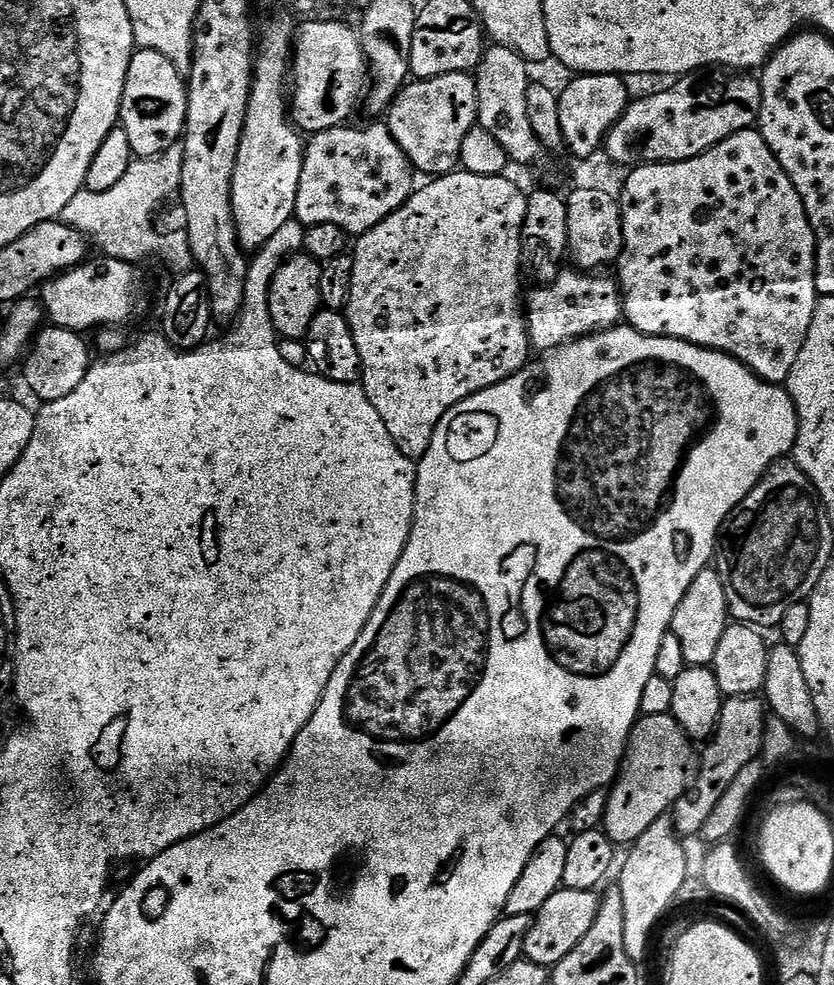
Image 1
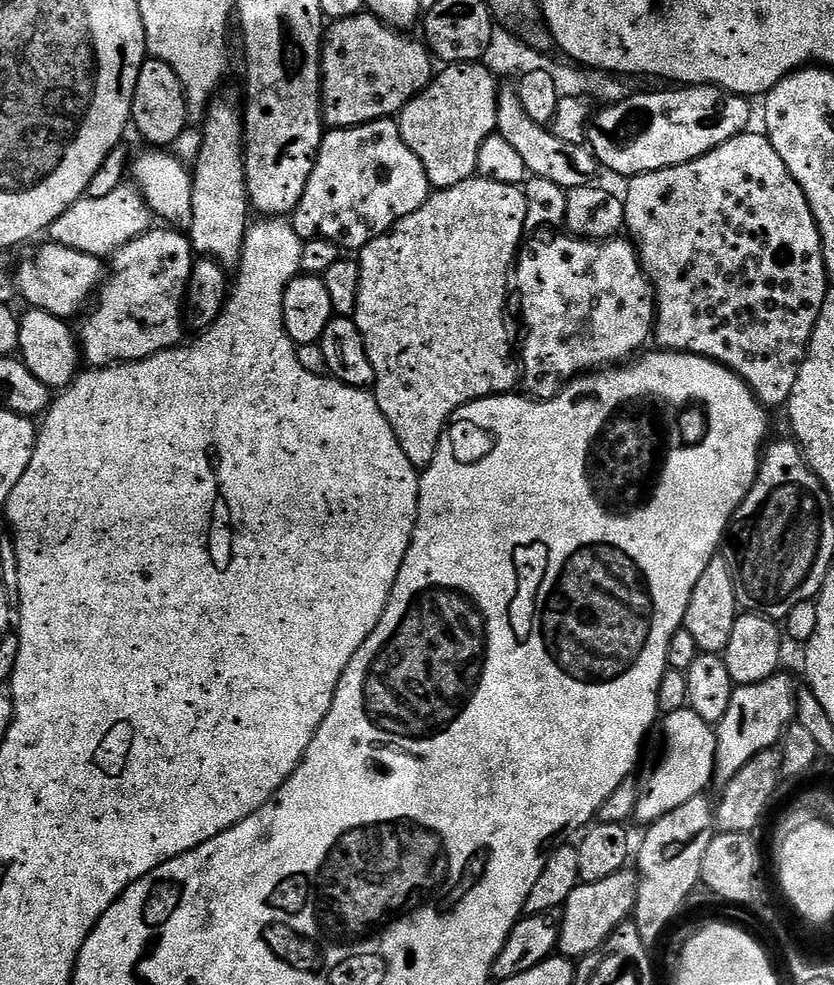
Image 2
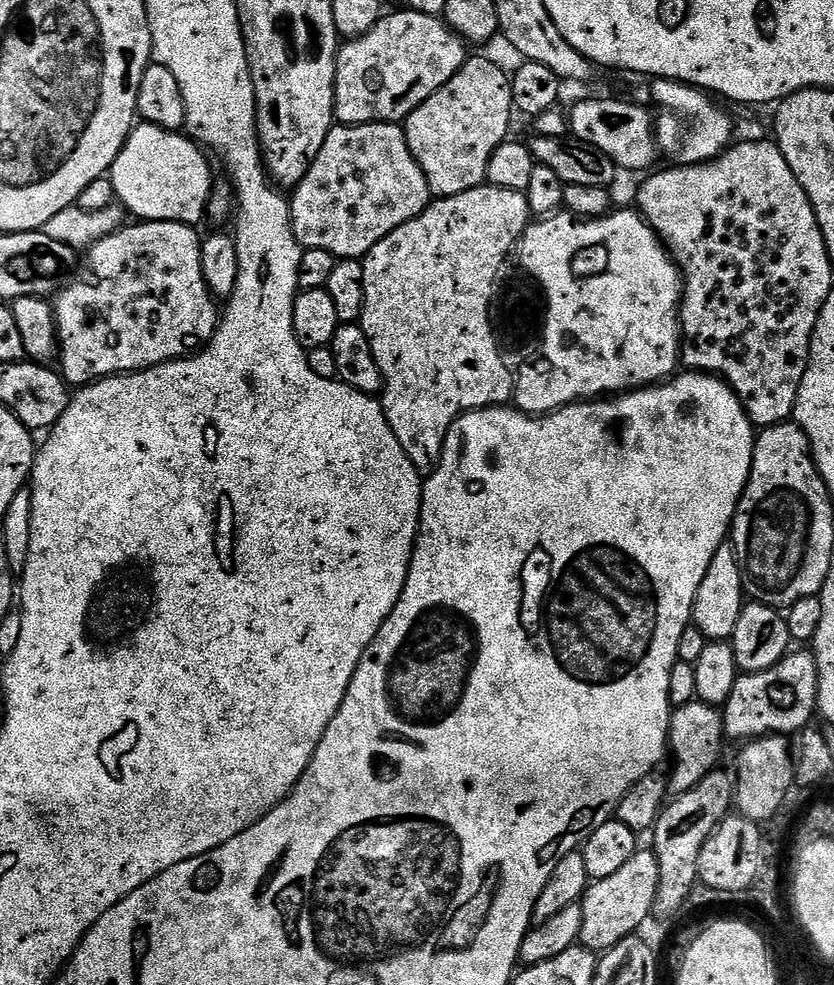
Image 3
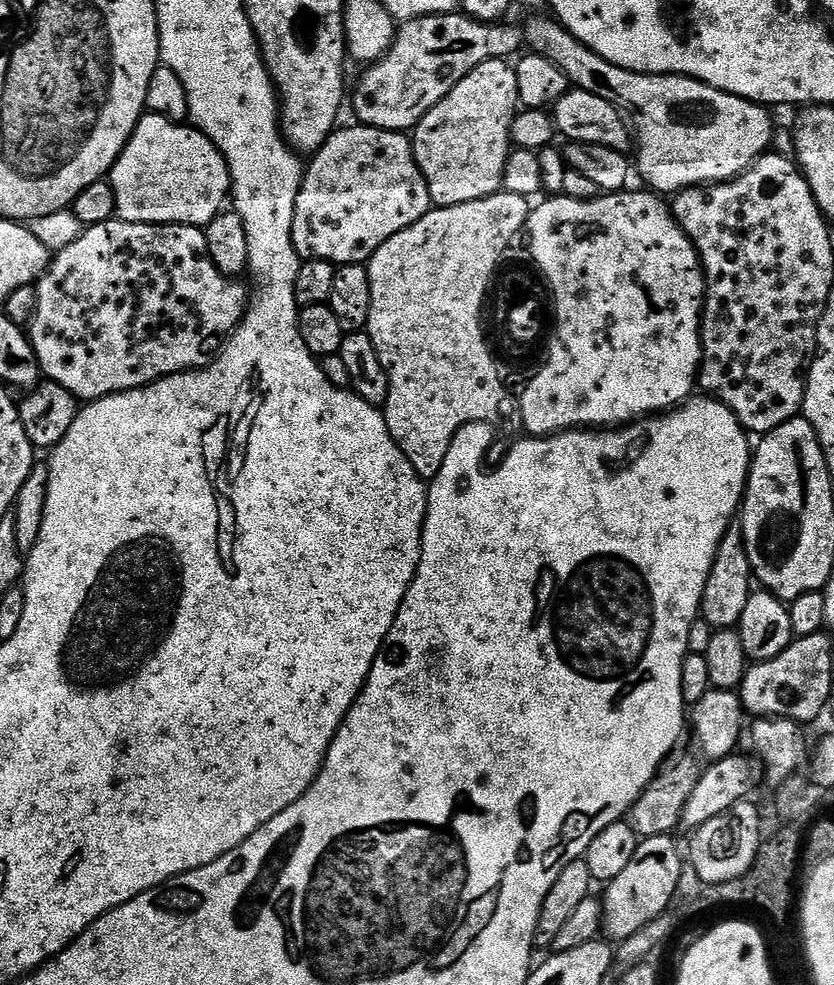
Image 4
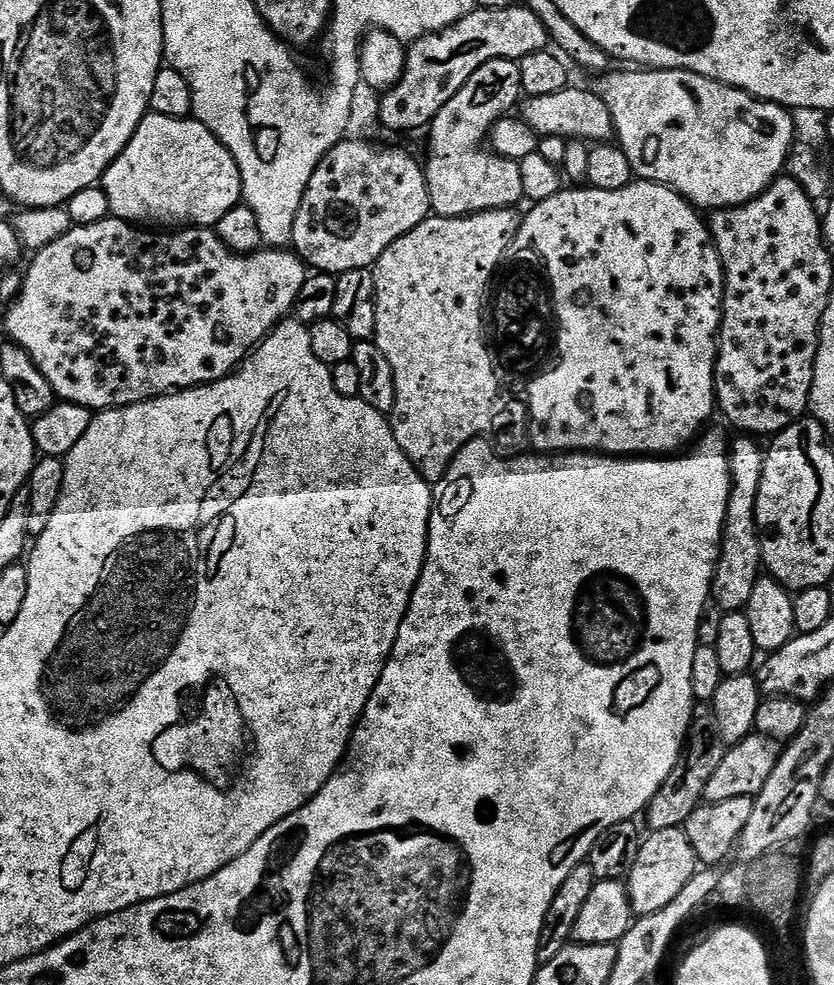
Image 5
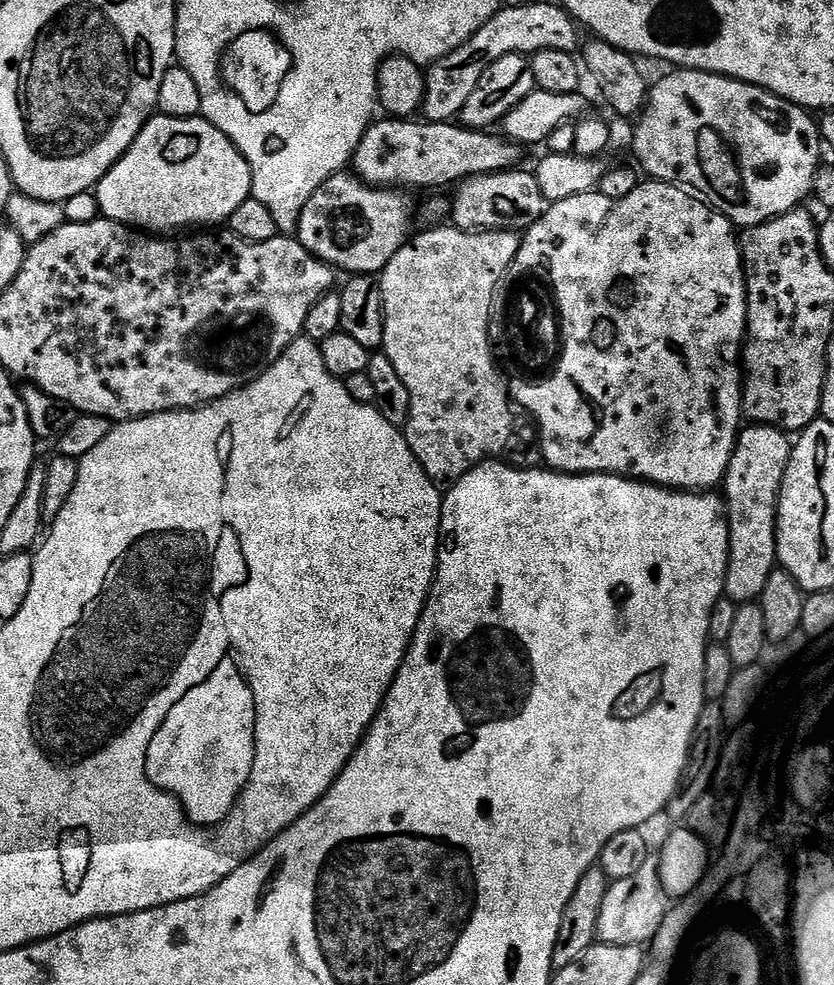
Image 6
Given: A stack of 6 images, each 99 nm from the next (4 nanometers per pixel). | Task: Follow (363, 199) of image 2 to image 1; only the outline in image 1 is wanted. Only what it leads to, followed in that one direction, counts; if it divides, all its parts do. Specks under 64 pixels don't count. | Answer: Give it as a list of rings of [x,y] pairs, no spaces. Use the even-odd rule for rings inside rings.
[[[368,122],[365,128],[331,128],[317,132],[307,141],[304,180],[300,184],[300,200],[296,203],[295,219],[301,225],[334,224],[347,232],[349,237],[359,238],[374,226],[394,214],[412,197],[414,169],[412,161],[398,146],[392,131],[384,122]]]

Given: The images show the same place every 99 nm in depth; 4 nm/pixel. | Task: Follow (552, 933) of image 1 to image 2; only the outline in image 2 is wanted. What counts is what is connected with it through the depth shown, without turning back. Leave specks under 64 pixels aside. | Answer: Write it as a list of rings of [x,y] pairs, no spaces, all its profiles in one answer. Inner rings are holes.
[[[625,870],[602,878],[602,882],[579,883],[562,909],[559,955],[583,958],[604,947],[604,943],[635,913],[640,893],[640,878],[635,871]]]

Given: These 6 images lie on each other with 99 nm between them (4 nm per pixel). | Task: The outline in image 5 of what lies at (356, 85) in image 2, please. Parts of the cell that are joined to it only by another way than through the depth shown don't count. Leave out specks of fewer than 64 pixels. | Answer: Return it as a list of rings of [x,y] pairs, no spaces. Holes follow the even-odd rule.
[[[477,6],[473,12],[466,14],[458,22],[446,26],[440,32],[431,32],[429,36],[423,36],[421,40],[411,41],[408,48],[408,57],[404,67],[404,76],[392,88],[388,89],[379,97],[380,120],[392,132],[412,132],[415,128],[427,129],[433,118],[466,86],[466,82],[486,62],[491,60],[514,60],[520,61],[531,52],[542,52],[549,47],[550,41],[546,26],[538,22],[538,14],[531,12],[529,8],[517,6],[514,8],[503,8],[502,10],[490,10]]]

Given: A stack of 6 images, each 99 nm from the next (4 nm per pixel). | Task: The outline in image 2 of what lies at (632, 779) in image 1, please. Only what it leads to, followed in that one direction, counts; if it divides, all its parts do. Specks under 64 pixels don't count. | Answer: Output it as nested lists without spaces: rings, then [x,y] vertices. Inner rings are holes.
[[[683,708],[682,710],[674,710],[673,712],[667,713],[663,717],[662,720],[662,728],[664,724],[664,753],[660,756],[660,761],[656,764],[656,769],[653,770],[652,773],[648,776],[648,781],[645,779],[643,781],[640,797],[637,800],[636,813],[634,815],[635,823],[640,823],[641,826],[647,826],[652,824],[658,818],[662,818],[666,814],[670,814],[670,810],[674,810],[678,806],[682,806],[682,802],[690,802],[690,798],[694,798],[695,796],[707,793],[709,790],[708,783],[711,785],[713,783],[714,777],[716,775],[716,730],[713,725],[707,724],[702,717],[697,714],[696,711],[692,708]]]

